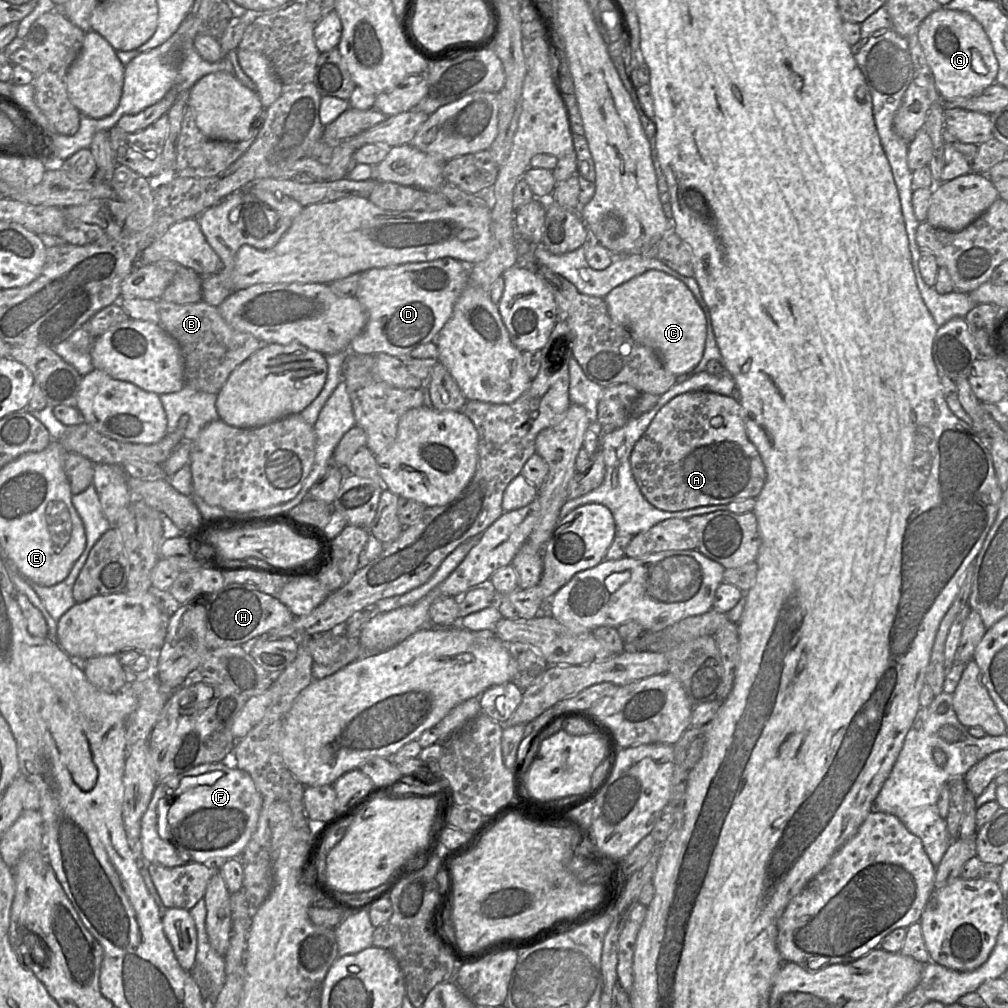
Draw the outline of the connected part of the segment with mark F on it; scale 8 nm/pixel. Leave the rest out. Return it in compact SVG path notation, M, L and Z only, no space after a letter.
M204 763L184 773L168 776L158 781L141 819L142 856L150 864L166 867L203 863L210 859L241 858L257 826L261 807L262 796L251 776L232 763Z

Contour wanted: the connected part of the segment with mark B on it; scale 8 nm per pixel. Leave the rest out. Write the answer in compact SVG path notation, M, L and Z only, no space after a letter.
M203 300L194 304L157 301L160 326L182 350L185 383L198 391L218 394L234 369L263 346L254 335L230 327L217 307Z

